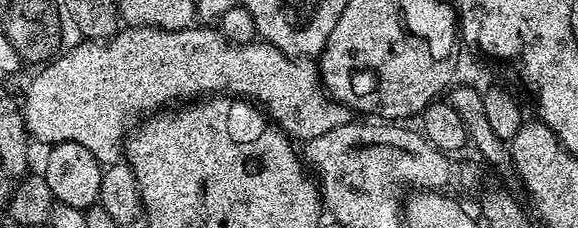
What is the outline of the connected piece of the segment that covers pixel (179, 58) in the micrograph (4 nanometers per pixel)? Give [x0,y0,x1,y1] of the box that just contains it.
[20,25,352,167]

